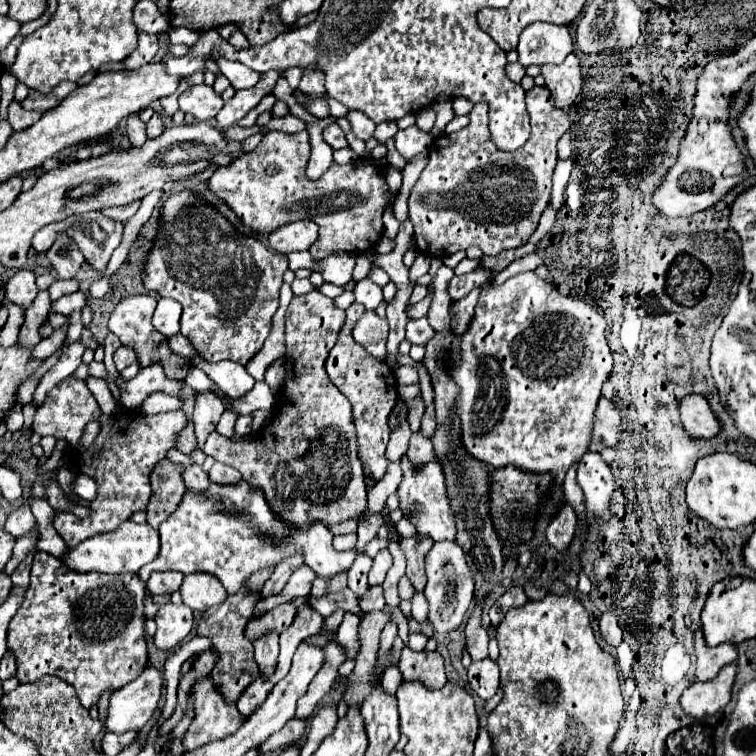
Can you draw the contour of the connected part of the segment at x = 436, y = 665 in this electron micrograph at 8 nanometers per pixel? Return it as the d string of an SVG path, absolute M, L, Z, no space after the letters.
M407 637L403 643L405 647L401 651L401 661L399 661L403 681L425 681L425 685L429 685L431 689L433 687L441 689L447 683L443 657L437 651L415 653L413 649L407 647Z

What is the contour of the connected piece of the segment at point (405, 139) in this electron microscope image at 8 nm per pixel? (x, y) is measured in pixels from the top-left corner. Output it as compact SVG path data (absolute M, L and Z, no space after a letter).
M413 125L413 127L407 127L405 131L399 131L395 135L395 143L397 143L397 151L409 161L413 155L427 153L429 145L433 143L433 137L421 131L417 125Z

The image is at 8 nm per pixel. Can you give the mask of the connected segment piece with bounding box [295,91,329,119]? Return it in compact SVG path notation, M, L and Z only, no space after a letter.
M295 91L295 95L297 95L297 99L305 105L305 109L309 109L311 115L315 115L315 117L319 117L319 119L329 117L329 105L327 105L325 99L319 99L319 101L311 101L311 103L307 103L305 97L301 97L297 91Z

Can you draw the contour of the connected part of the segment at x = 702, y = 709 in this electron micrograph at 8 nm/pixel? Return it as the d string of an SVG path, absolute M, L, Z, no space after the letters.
M737 663L721 669L721 673L707 683L695 681L681 695L683 711L693 717L711 717L721 713L731 701L731 687L735 683L735 675Z

